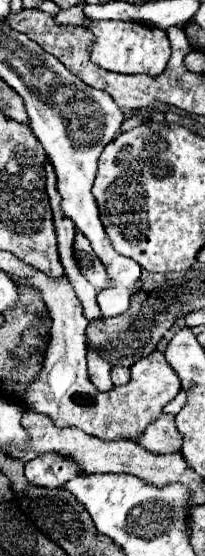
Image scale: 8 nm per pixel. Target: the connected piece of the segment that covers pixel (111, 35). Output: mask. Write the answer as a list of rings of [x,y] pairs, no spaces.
[[[101,20],[101,22],[93,22],[89,30],[97,36],[91,48],[91,60],[103,70],[121,72],[121,74],[157,76],[167,68],[167,62],[171,58],[171,46],[169,46],[167,34],[159,28],[147,26],[147,24],[133,24],[133,22]]]

